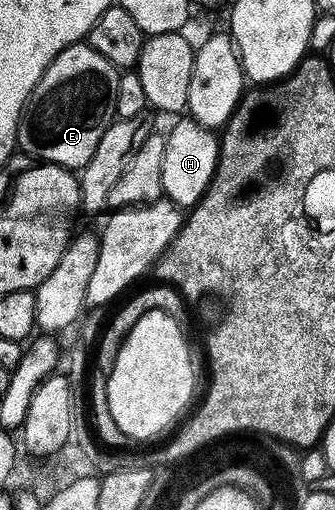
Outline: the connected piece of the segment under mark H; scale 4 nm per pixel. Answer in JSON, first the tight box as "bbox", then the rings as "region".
{"bbox":[163,118,221,210],"region":[[[181,118],[174,124],[177,125],[167,132],[167,154],[163,158],[165,196],[178,208],[192,210],[213,184],[221,160],[221,142],[214,129],[205,128],[192,118]]]}

